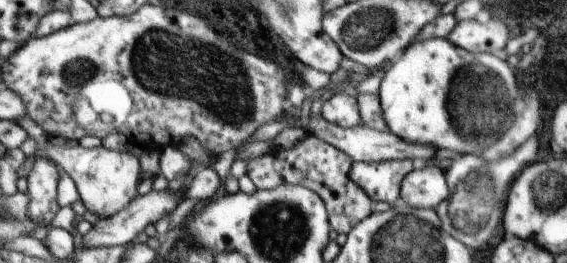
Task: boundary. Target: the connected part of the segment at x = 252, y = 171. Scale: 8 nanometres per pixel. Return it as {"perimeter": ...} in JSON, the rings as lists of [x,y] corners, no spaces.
{"perimeter":[[[306,134],[291,149],[272,149],[266,154],[253,158],[247,164],[246,175],[256,189],[271,189],[280,182],[300,184],[315,191],[326,204],[328,222],[334,232],[347,232],[370,217],[374,202],[368,195],[348,178],[351,158],[336,147],[325,143],[323,139]]]}

